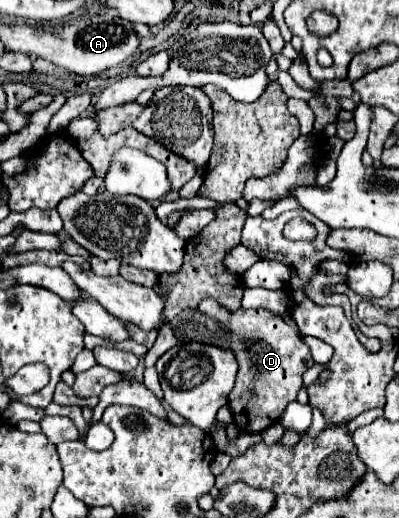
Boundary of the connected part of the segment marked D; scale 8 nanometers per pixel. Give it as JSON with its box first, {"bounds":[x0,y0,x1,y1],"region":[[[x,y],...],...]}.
{"bounds":[144,299,314,433],"region":[[[204,299],[196,309],[184,309],[170,323],[166,323],[158,331],[154,347],[144,355],[145,366],[154,366],[158,357],[168,349],[192,341],[216,345],[236,355],[240,369],[228,405],[234,411],[234,425],[244,433],[262,433],[274,425],[288,403],[296,401],[296,395],[304,385],[304,371],[314,367],[310,349],[300,339],[298,329],[290,327],[282,317],[266,309],[228,311],[214,299]]]}

